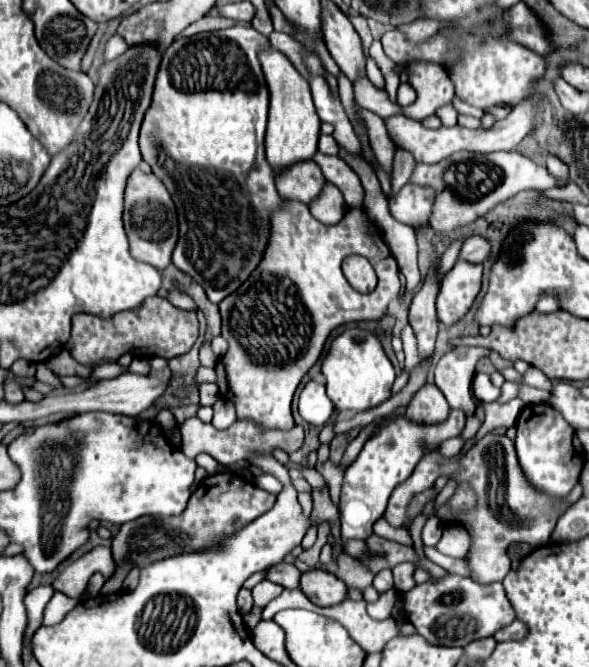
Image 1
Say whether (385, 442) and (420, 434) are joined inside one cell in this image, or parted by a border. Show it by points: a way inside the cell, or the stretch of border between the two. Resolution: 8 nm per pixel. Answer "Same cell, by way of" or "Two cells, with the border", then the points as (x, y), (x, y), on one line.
Same cell, by way of (390, 431), (398, 439)

